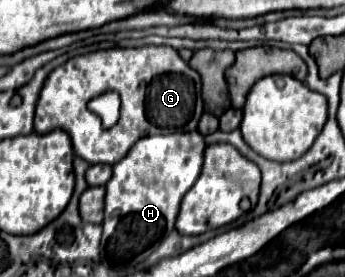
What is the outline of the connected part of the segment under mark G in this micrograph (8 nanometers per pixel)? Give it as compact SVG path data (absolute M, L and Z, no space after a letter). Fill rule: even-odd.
M141 47L141 49L105 49L69 59L65 65L57 67L45 87L41 89L37 109L35 109L35 133L49 133L53 129L63 129L71 135L75 155L87 163L107 163L115 165L121 161L129 149L149 133L151 123L165 133L173 131L195 131L203 115L201 97L201 77L193 71L175 49L171 47ZM149 85L149 89L147 89ZM107 91L117 91L121 97L121 117L119 121L103 129L101 119L87 109L87 103ZM147 93L147 101L145 101Z

